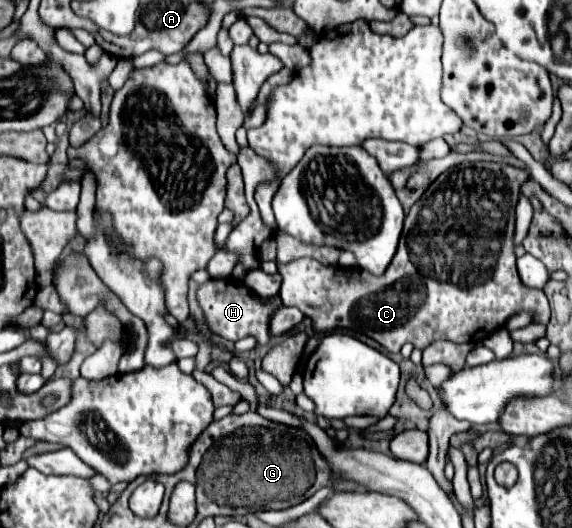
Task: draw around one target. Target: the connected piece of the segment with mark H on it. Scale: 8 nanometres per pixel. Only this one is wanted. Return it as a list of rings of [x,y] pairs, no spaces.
[[[228,277],[228,279],[212,279],[210,283],[204,283],[198,287],[198,303],[206,315],[210,331],[214,331],[220,337],[226,337],[228,341],[238,341],[246,335],[254,335],[258,343],[266,343],[270,337],[268,321],[270,313],[274,313],[282,301],[280,297],[272,297],[268,303],[262,303],[260,297],[252,295],[252,291],[242,285],[242,281]]]

